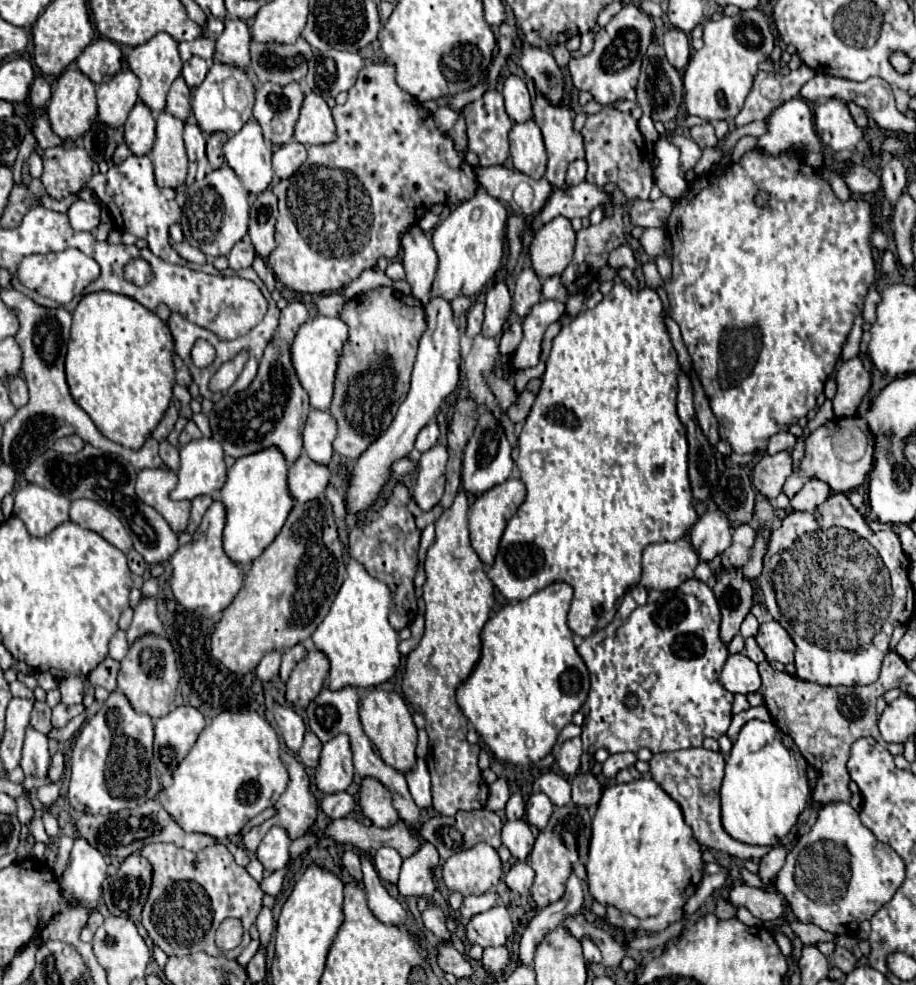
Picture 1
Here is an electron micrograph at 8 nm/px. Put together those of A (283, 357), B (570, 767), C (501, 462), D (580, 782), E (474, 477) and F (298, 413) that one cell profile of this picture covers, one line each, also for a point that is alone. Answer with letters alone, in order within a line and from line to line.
A F
B
C E
D

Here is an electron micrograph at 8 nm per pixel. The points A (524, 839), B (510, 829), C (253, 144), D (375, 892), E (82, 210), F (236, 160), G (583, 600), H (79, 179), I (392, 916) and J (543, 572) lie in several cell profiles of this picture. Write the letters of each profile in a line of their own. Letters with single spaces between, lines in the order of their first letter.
A B
C F
D I
E
G J
H

